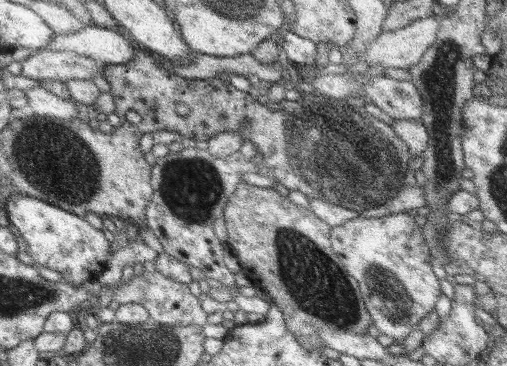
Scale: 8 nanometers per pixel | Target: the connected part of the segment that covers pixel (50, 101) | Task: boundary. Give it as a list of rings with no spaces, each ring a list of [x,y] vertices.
[[[40,83],[28,89],[25,95],[27,96],[28,105],[34,111],[35,116],[70,120],[82,115],[82,109],[77,103],[73,100],[65,101],[53,95]]]

